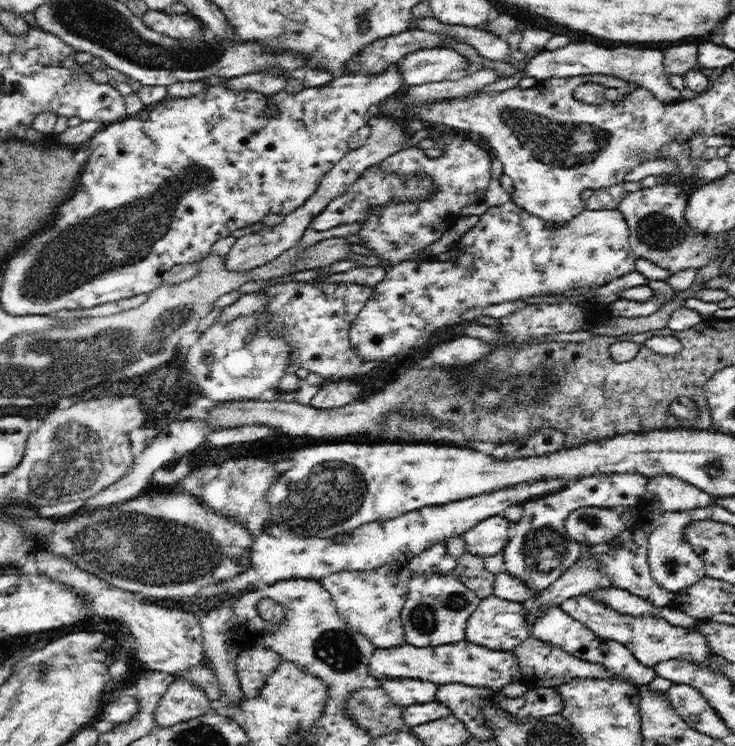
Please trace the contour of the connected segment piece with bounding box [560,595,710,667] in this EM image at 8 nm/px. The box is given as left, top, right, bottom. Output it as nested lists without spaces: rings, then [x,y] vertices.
[[[590,595],[574,596],[562,601],[560,605],[564,612],[577,618],[585,628],[588,628],[596,639],[614,641],[624,645],[645,667],[653,667],[664,660],[676,658],[705,663],[704,658],[710,651],[700,632],[693,627],[685,628],[670,624],[663,616],[618,612],[607,602],[596,600]]]

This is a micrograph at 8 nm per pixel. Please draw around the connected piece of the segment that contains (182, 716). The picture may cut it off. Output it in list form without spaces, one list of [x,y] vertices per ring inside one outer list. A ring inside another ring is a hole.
[[[175,680],[154,708],[155,726],[160,729],[170,728],[204,716],[208,712],[213,712],[211,704],[196,685]]]

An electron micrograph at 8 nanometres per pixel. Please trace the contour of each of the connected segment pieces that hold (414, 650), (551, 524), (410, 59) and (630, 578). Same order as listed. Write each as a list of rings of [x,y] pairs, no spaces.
[[[468,639],[439,647],[416,646],[408,642],[399,647],[376,649],[370,657],[368,675],[381,683],[396,679],[429,680],[434,684],[462,683],[470,686],[490,686],[501,690],[513,681],[523,681],[512,652],[492,651]]]
[[[591,476],[567,486],[556,494],[544,498],[525,501],[523,517],[516,526],[512,526],[512,535],[508,546],[503,550],[505,571],[517,576],[532,599],[537,599],[547,591],[578,560],[583,545],[573,543],[566,534],[564,520],[573,510],[582,507],[625,509],[638,504],[646,495],[648,480],[642,476]]]
[[[441,46],[407,52],[396,62],[402,82],[410,86],[443,81],[450,72],[462,70],[464,66],[466,60],[462,55]]]
[[[633,526],[620,532],[618,536],[614,536],[608,542],[591,546],[591,552],[601,560],[607,575],[614,581],[616,586],[648,601],[653,607],[663,609],[671,606],[674,593],[663,590],[661,586],[652,582],[648,561],[646,561],[647,544],[648,539],[646,539],[644,531]]]

